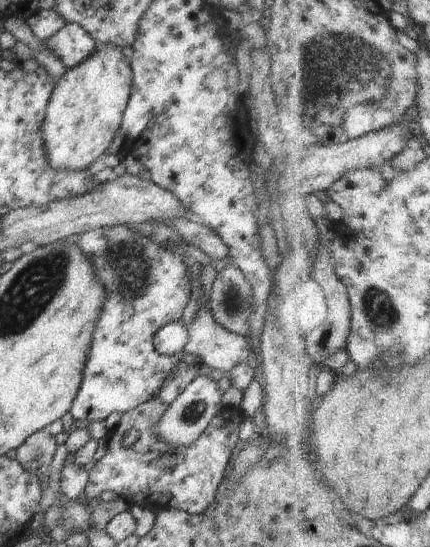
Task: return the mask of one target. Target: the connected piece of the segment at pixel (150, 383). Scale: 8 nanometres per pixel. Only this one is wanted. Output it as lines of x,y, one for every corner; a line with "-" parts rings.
125,225
89,230
75,237
73,241
94,263
95,273
102,286
105,286
107,294
107,301
92,333
91,347
82,371
82,382
70,407
74,420
92,422
105,420
115,411
131,411
138,405
148,402
161,389
175,364
184,358
183,353
175,356
159,353
153,340
165,324
183,321
183,309
189,303
192,291
191,279
186,272
187,265
177,254
158,246

